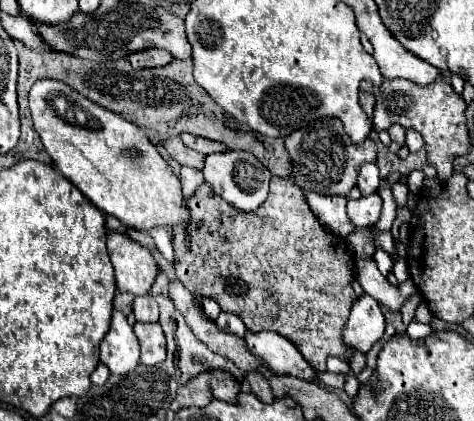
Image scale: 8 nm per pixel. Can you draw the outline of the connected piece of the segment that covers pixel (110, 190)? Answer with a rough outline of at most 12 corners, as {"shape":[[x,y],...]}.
{"shape":[[53,79],[35,131],[97,209],[141,231],[189,223],[139,127]]}

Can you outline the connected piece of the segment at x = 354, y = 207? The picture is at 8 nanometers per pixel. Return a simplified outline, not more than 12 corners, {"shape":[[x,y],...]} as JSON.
{"shape":[[365,195],[347,201],[355,229],[375,225],[381,197]]}

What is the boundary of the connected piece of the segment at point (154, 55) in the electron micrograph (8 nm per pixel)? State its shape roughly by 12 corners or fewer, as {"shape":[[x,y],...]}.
{"shape":[[143,49],[129,55],[135,69],[163,67],[173,61],[167,49]]}

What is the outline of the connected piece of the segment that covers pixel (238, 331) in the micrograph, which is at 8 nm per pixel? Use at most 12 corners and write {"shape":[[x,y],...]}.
{"shape":[[221,311],[215,323],[239,337],[245,335],[245,325],[235,313]]}

